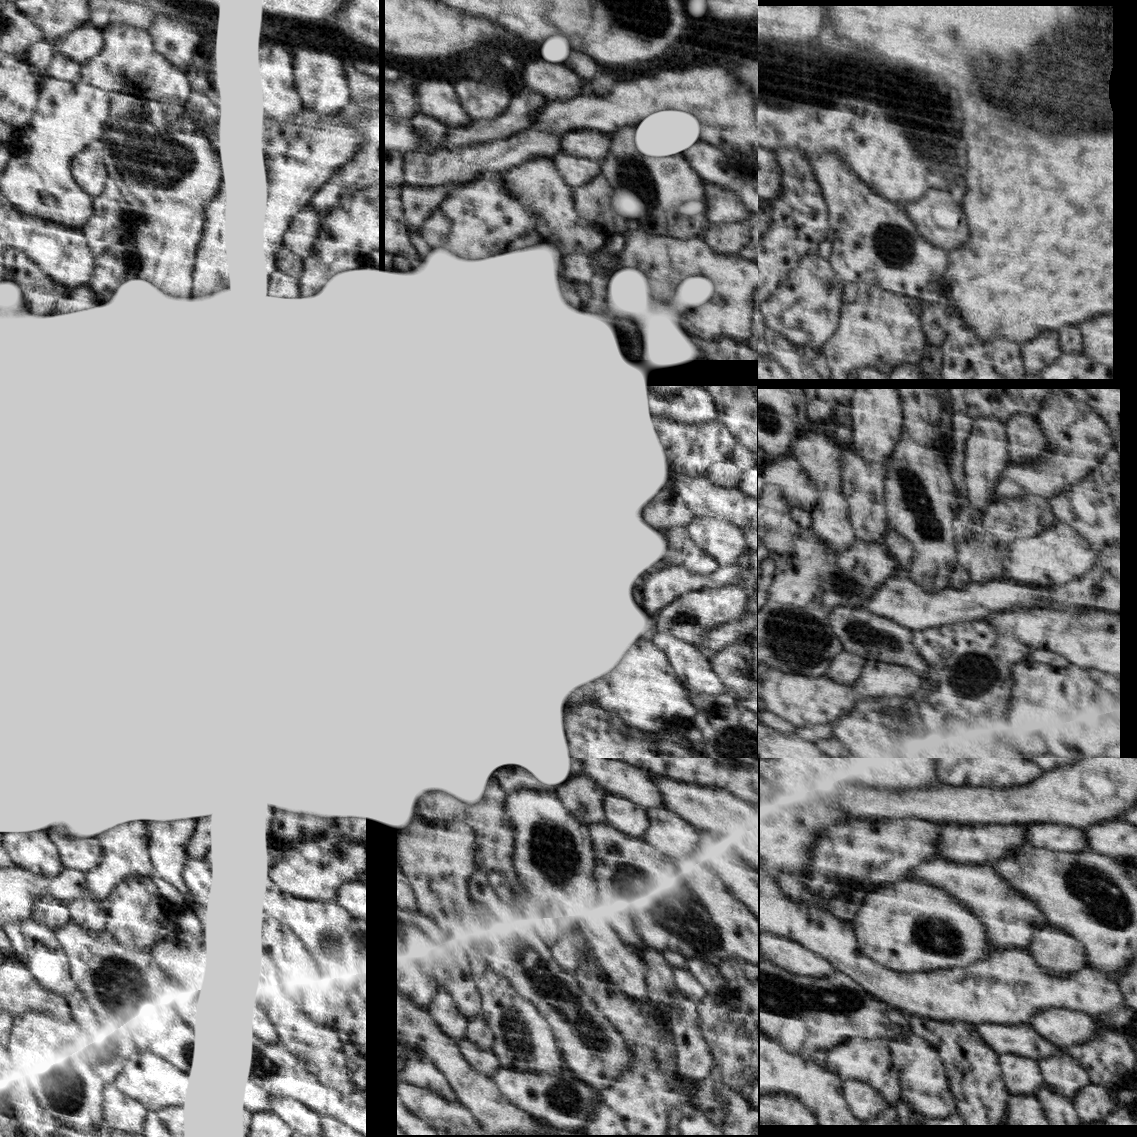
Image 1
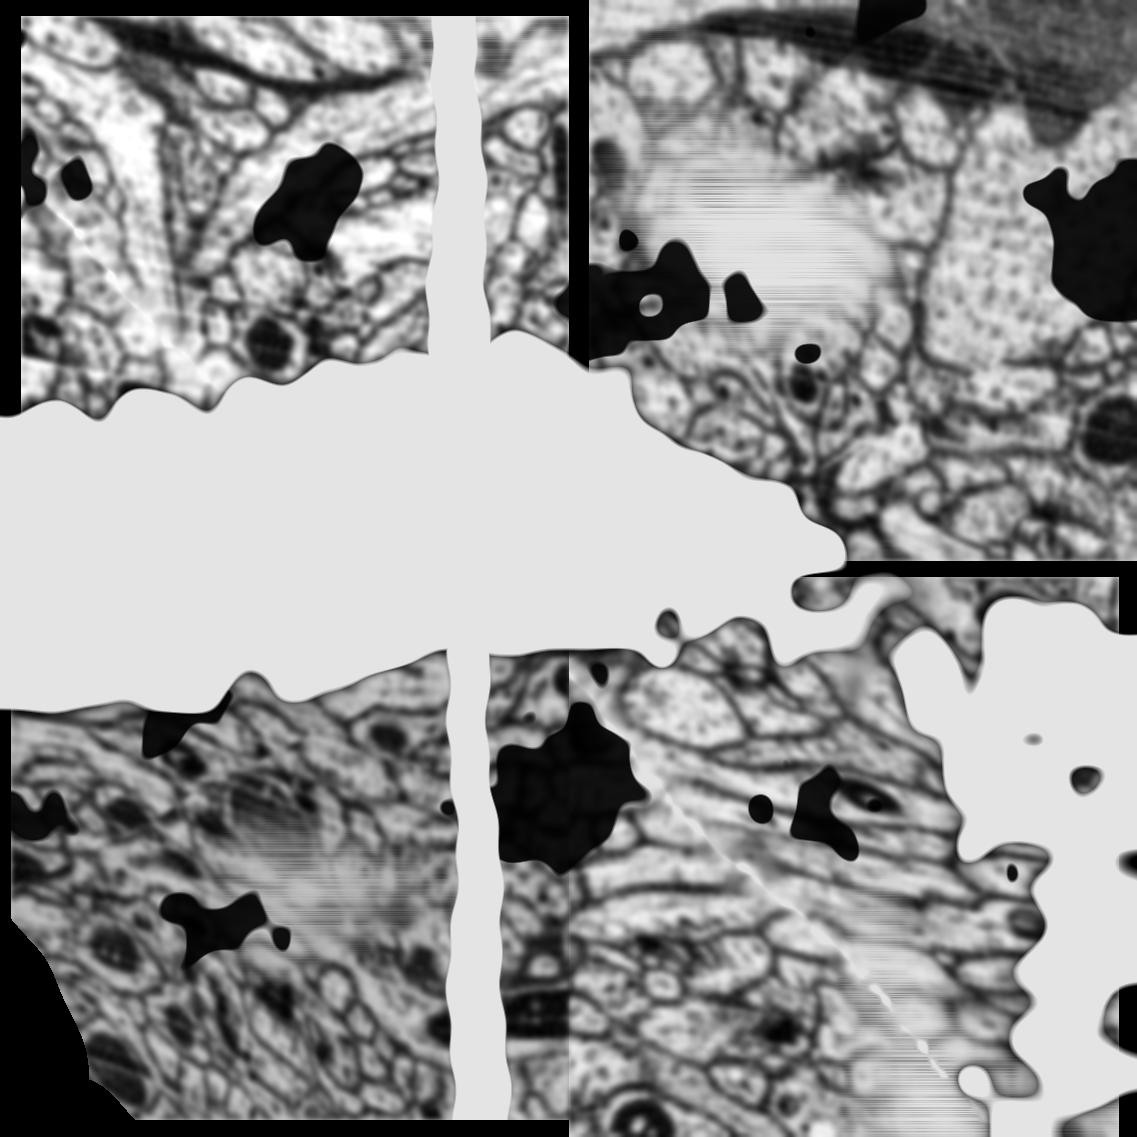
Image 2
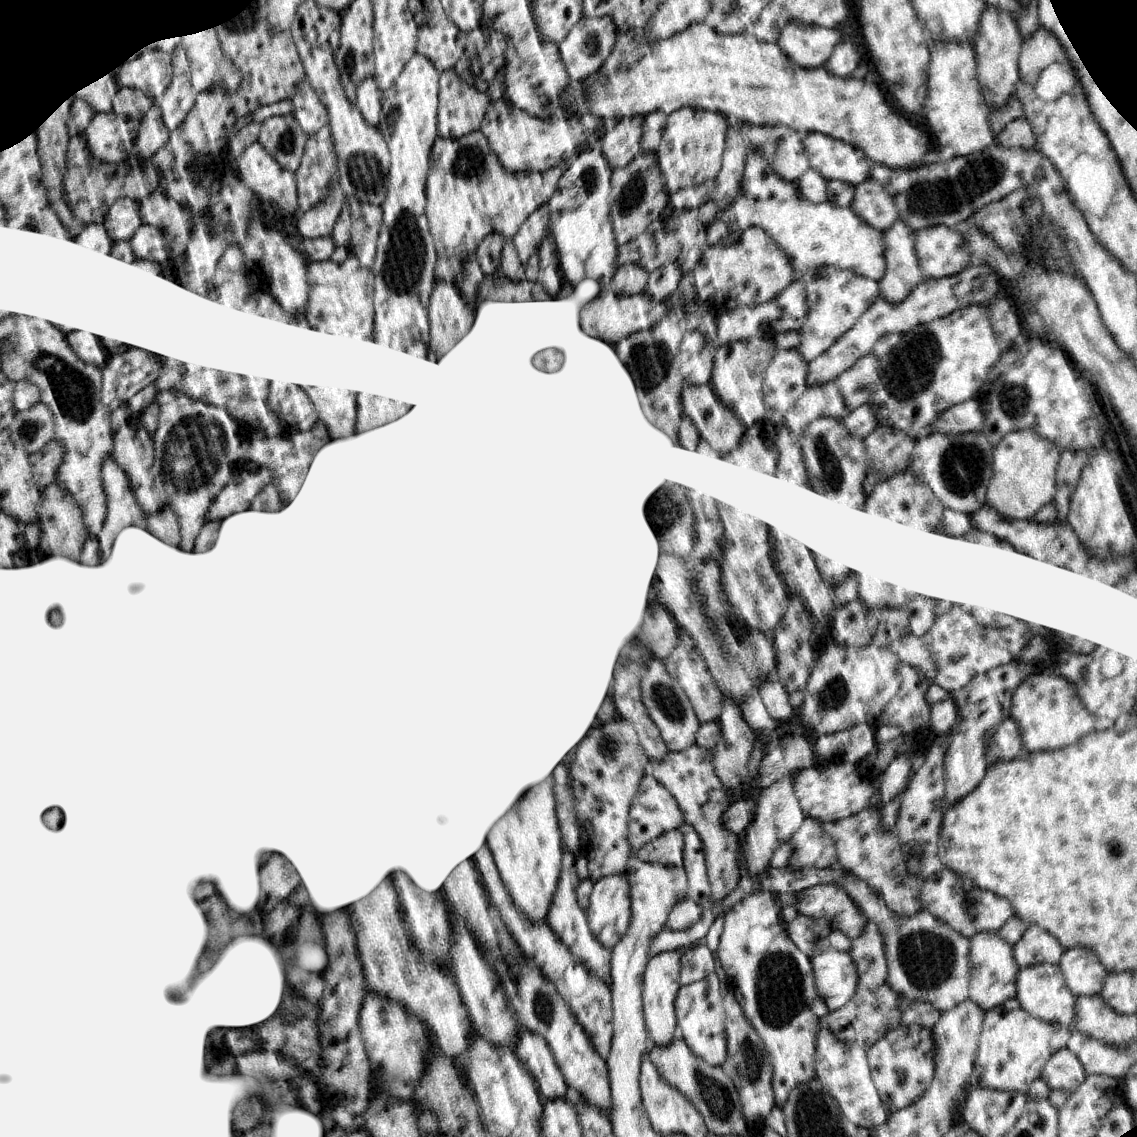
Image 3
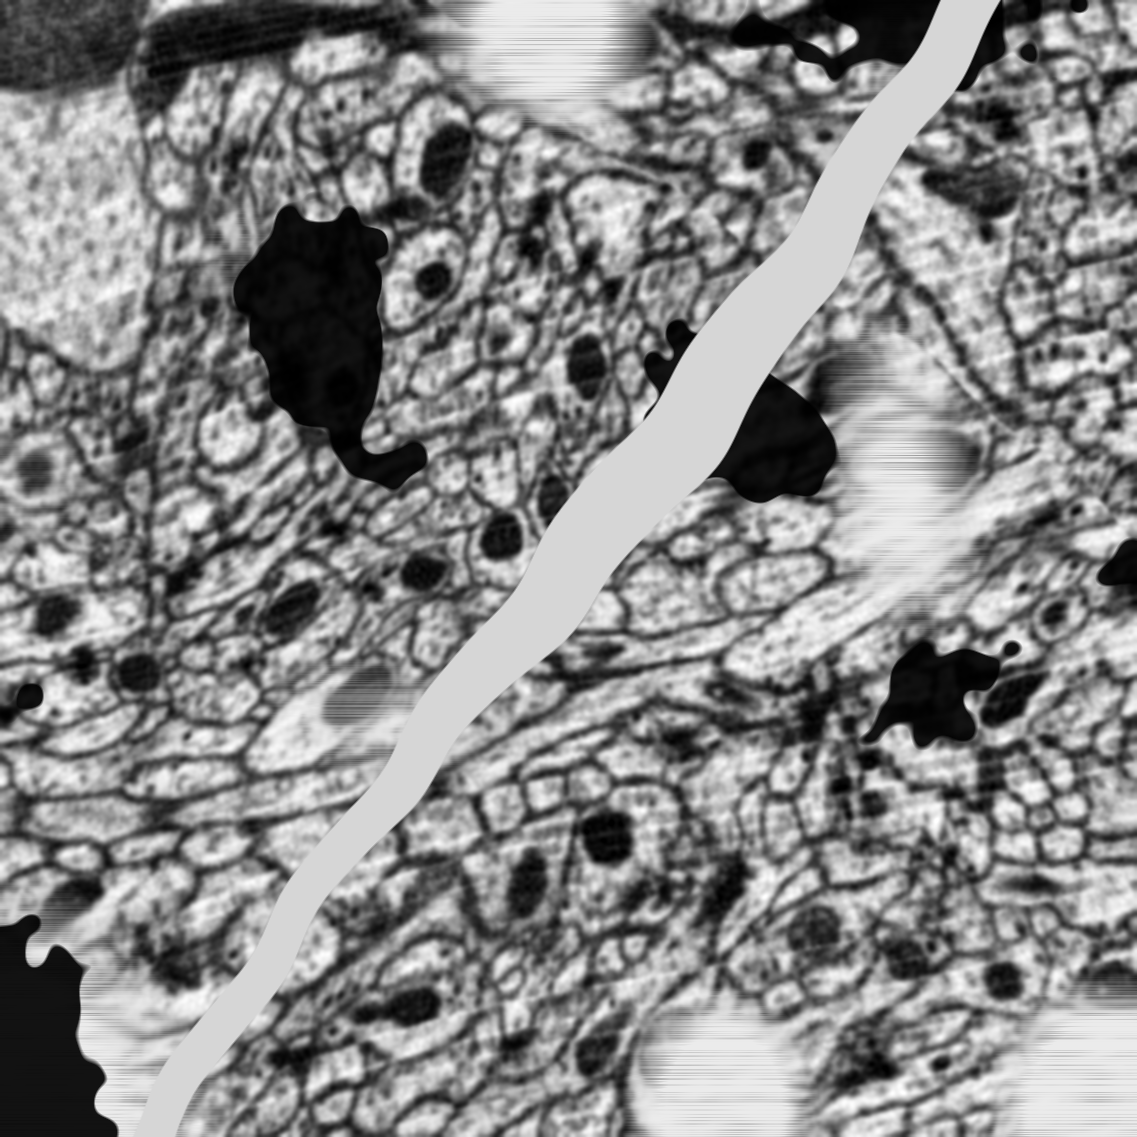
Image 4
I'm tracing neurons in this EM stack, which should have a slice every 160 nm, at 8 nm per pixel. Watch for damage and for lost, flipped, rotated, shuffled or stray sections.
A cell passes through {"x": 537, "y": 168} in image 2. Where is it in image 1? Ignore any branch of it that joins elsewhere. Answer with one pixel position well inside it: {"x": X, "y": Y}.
{"x": 594, "y": 145}

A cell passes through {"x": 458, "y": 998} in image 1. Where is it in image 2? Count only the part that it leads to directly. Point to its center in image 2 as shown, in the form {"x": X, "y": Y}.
{"x": 402, "y": 1071}

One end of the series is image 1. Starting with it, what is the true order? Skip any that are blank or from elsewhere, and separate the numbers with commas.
1, 4, 3, 2

